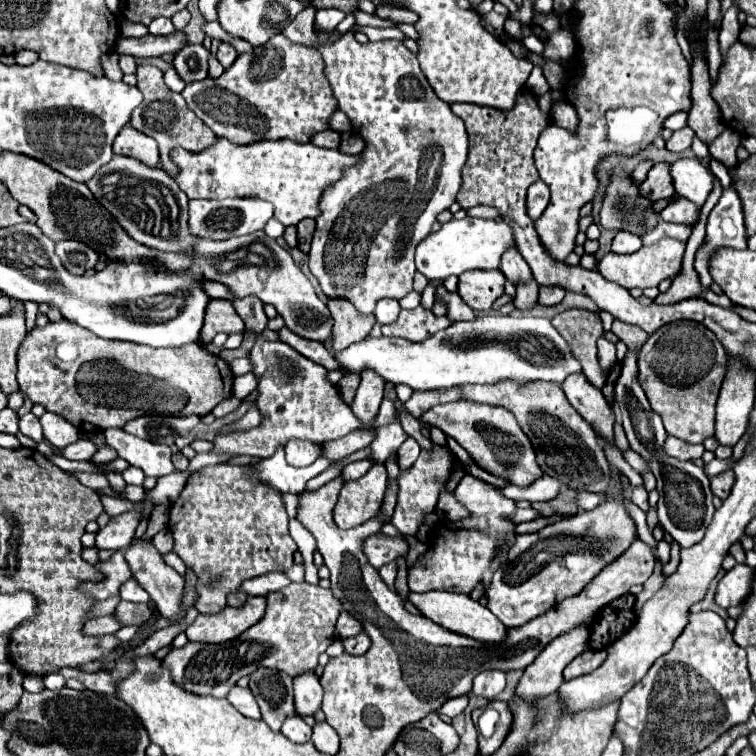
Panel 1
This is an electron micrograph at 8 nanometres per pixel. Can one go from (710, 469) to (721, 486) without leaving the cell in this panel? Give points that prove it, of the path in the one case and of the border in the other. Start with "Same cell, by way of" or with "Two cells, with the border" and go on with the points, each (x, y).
Two cells, with the border (710, 479), (714, 479), (715, 476), (723, 475), (723, 472), (728, 472), (733, 469)

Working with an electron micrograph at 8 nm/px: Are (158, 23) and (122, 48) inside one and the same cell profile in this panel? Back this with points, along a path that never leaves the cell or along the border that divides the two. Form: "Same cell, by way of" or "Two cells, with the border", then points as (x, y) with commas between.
Two cells, with the border (149, 33), (155, 36), (168, 36), (169, 34), (172, 34), (176, 29)

